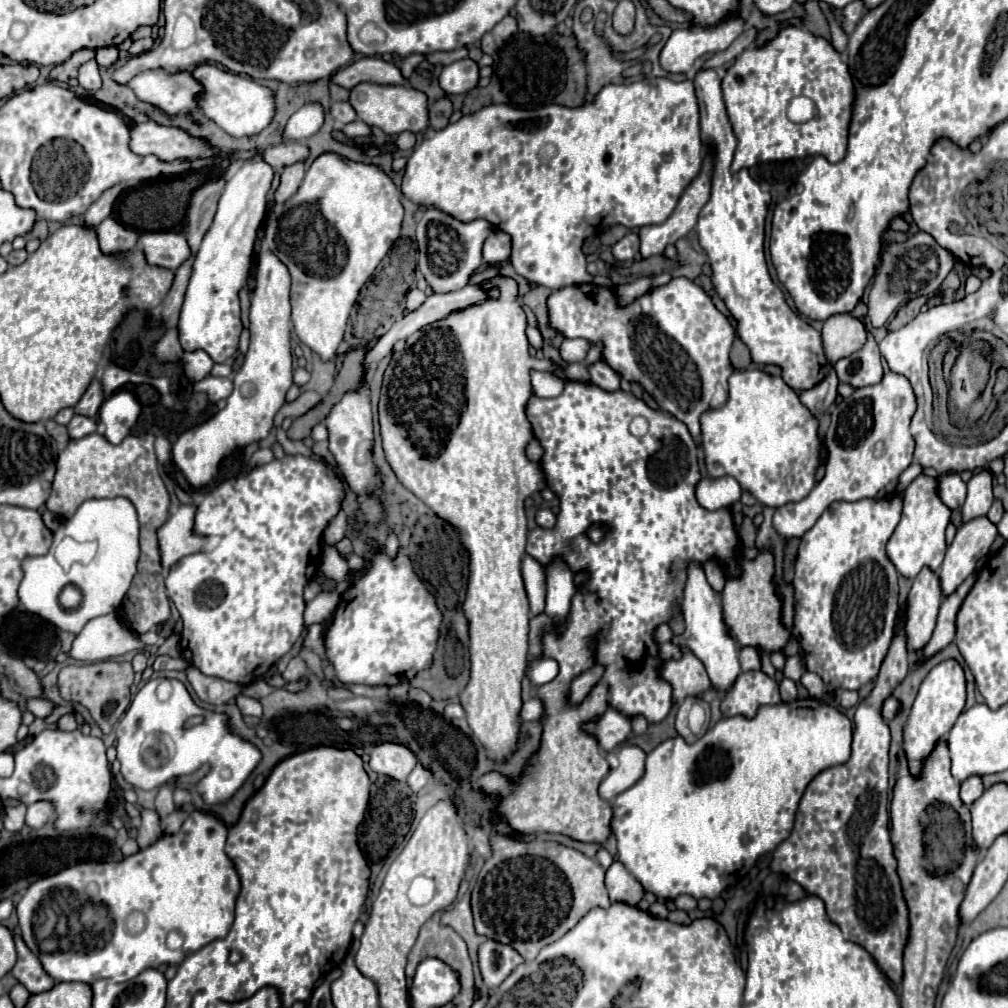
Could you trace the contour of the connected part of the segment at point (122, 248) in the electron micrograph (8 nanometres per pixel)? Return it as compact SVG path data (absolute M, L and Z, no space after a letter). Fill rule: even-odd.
M112 216L102 220L96 228L98 232L98 242L100 250L104 254L116 254L116 252L126 252L134 250L138 244L138 232L132 232L132 228L126 228Z

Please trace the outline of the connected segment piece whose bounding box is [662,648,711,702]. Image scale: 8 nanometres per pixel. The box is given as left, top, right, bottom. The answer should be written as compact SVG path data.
M684 648L684 656L680 660L664 662L662 676L672 684L676 702L684 700L684 696L700 696L711 687L704 664L688 648Z

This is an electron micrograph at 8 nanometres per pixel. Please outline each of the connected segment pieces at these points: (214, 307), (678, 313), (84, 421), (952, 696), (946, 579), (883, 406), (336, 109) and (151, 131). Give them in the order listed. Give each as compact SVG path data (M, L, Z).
M258 152L254 158L244 160L236 174L226 182L214 222L194 256L190 282L180 308L178 336L184 352L204 350L216 364L224 364L238 352L238 340L244 328L238 292L246 286L250 276L256 232L266 214L266 194L272 180L274 168L264 162Z
M674 278L670 284L644 294L626 308L620 308L612 288L602 288L596 284L576 284L556 290L548 298L550 322L552 328L562 332L566 338L586 338L592 344L604 342L604 358L612 370L622 374L630 382L638 382L654 396L658 406L678 420L682 420L694 440L700 444L700 416L710 408L710 400L716 392L716 386L722 384L728 388L726 380L734 372L730 364L730 348L736 338L736 332L730 320L712 304L710 296L688 278Z
M74 416L66 428L68 428L70 440L78 440L78 438L84 438L84 436L96 432L96 422L86 416Z
M956 660L940 662L922 680L918 696L910 708L908 722L902 732L902 750L908 760L908 770L914 778L920 778L924 760L930 756L936 744L948 734L948 728L952 728L956 716L960 716L960 712L964 710L964 702L966 702L966 680L964 670Z
M986 516L958 528L938 574L944 596L950 596L976 570L976 560L990 552L996 536L996 526Z
M886 372L880 384L866 386L854 390L850 398L844 398L840 404L832 408L832 422L826 432L826 448L828 448L828 464L826 464L826 474L824 478L814 486L814 490L800 502L796 504L786 504L784 508L778 508L774 512L772 524L774 530L784 538L802 538L804 532L808 532L816 520L822 516L822 512L836 500L848 500L856 502L862 498L876 498L880 492L884 492L888 486L896 482L896 478L910 466L912 456L914 456L914 440L908 432L910 420L916 410L916 396L908 380L904 376L896 376L894 372Z
M336 102L332 106L332 118L340 124L348 124L348 122L356 120L356 112L348 102Z
M152 120L130 128L130 146L146 146L150 154L168 162L178 158L192 160L192 156L208 156L208 152L222 152L212 150L204 140L188 136L180 128L160 126Z

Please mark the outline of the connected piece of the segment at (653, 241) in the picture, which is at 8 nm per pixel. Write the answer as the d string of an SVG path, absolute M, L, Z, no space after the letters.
M704 156L704 166L698 178L684 190L674 212L664 224L644 226L638 230L640 236L640 256L650 258L654 254L664 254L668 244L674 244L682 236L686 236L698 220L702 206L710 196L710 176L712 176L712 156Z

